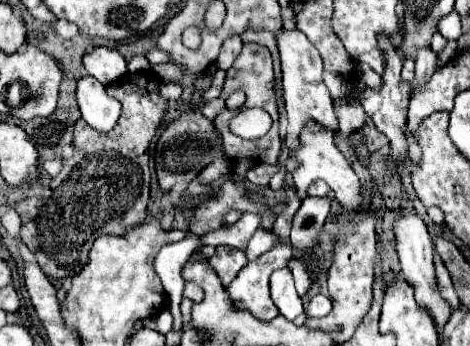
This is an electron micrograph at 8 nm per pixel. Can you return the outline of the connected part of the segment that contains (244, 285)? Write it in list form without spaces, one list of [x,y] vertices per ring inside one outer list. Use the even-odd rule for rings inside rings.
[[[286,185],[286,187],[284,187],[284,195],[286,195],[286,201],[284,201],[286,207],[284,207],[284,211],[276,217],[274,227],[272,227],[272,233],[278,237],[278,243],[276,243],[270,251],[262,253],[258,259],[250,261],[250,263],[238,273],[238,277],[228,285],[228,293],[230,293],[230,297],[234,299],[236,307],[248,309],[254,317],[260,317],[260,319],[264,319],[264,321],[274,319],[274,317],[278,315],[278,309],[276,309],[276,305],[274,305],[274,301],[272,301],[272,297],[270,297],[270,275],[272,275],[276,269],[286,267],[288,261],[294,257],[294,255],[292,255],[294,249],[292,249],[292,245],[290,245],[290,227],[292,227],[292,217],[294,217],[294,213],[298,211],[302,199],[298,197],[294,185]]]

